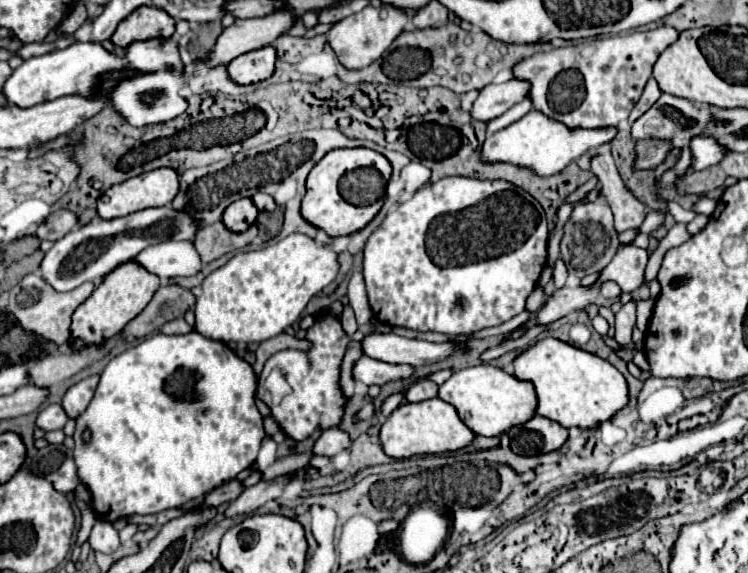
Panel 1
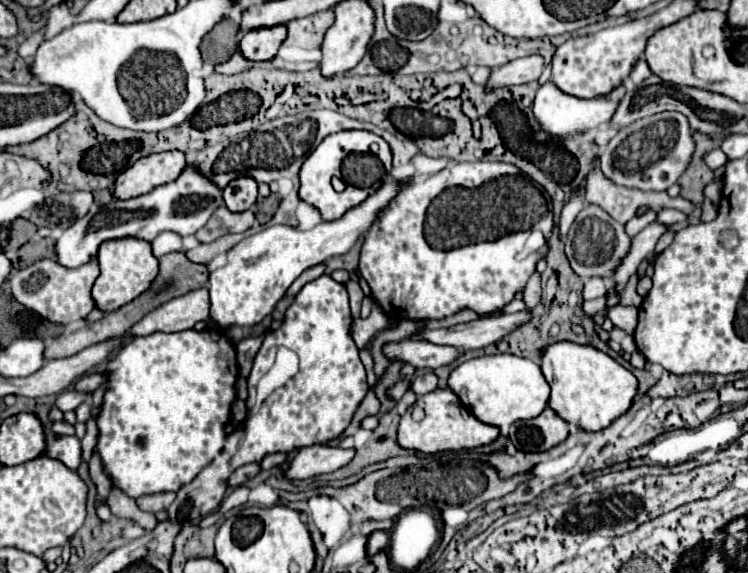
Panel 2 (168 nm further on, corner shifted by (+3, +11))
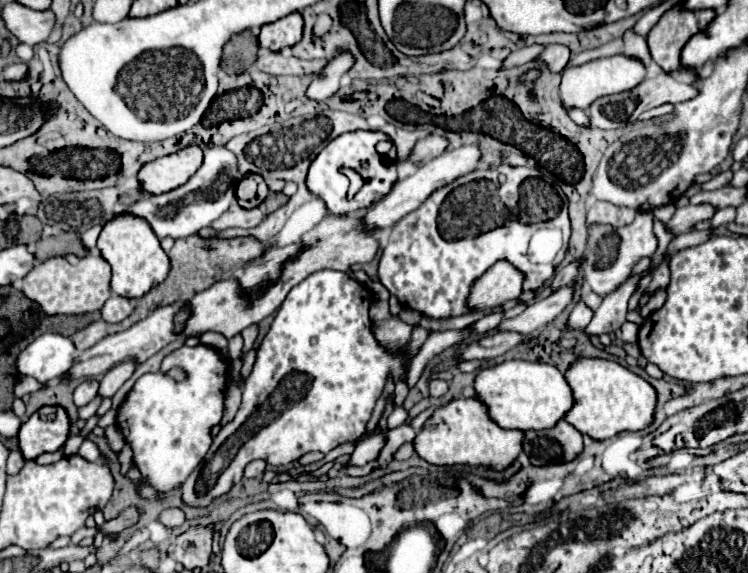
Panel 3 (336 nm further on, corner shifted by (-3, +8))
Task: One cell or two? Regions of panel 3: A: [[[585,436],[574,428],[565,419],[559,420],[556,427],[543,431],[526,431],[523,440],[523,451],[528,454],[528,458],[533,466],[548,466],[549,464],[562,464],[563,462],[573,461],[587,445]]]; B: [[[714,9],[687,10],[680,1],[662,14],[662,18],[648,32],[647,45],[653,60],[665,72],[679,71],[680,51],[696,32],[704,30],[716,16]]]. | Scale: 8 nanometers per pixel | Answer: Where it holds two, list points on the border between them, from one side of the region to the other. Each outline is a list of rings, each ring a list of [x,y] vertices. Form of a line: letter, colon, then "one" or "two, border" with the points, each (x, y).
A: one
B: one

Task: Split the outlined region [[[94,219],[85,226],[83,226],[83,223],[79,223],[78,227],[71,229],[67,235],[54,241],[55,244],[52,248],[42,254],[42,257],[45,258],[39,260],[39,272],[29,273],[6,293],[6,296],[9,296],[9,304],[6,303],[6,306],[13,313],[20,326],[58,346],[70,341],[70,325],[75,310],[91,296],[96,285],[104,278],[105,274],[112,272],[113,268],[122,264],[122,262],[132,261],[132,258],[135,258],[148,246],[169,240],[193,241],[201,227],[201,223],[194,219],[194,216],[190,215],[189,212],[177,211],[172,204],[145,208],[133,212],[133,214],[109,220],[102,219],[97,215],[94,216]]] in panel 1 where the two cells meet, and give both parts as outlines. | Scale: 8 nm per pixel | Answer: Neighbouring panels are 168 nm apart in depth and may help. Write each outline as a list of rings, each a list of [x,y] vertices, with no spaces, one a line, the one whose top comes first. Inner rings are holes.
[[[172,204],[145,208],[127,216],[102,219],[97,215],[89,224],[79,223],[67,235],[54,241],[52,248],[42,254],[39,273],[54,291],[67,292],[78,288],[84,282],[98,284],[105,274],[122,262],[132,261],[142,250],[169,240],[193,241],[201,223],[186,211],[177,211]]]
[[[39,272],[29,273],[6,293],[6,296],[9,296],[9,304],[6,303],[6,306],[26,331],[61,346],[71,339],[70,325],[75,310],[91,296],[96,285],[96,283],[88,281],[73,290],[59,292],[54,291],[50,284],[42,279]]]

